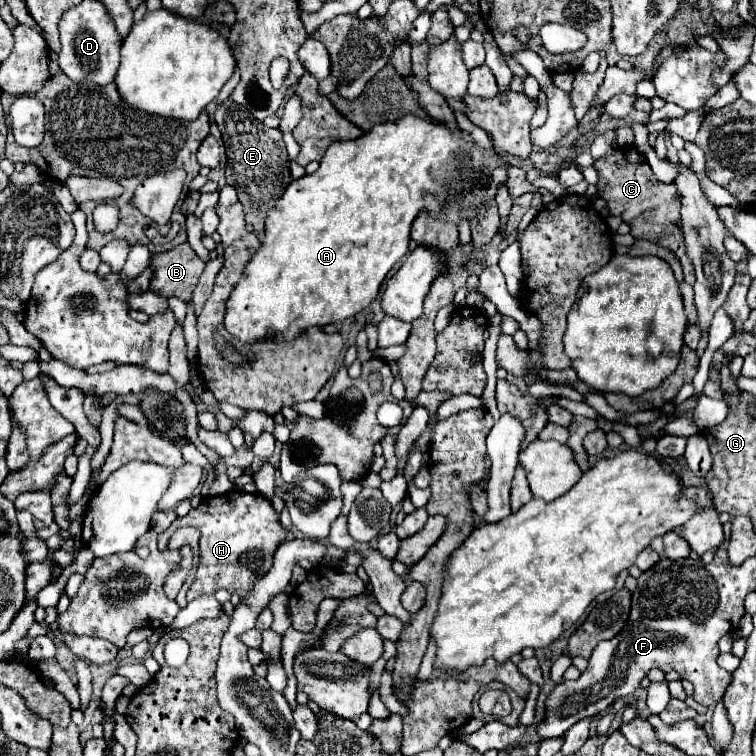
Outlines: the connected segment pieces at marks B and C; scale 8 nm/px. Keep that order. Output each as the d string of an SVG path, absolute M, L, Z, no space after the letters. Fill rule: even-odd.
M174 246L166 252L158 252L150 256L150 290L158 292L164 298L176 296L184 302L192 298L192 292L198 284L198 278L204 270L204 262L196 256L196 252L188 246Z
M634 146L616 148L594 160L598 170L598 196L608 204L612 216L620 216L630 224L630 234L636 240L656 242L674 254L686 254L684 236L680 232L680 192L674 184L662 184L650 170L646 156Z

